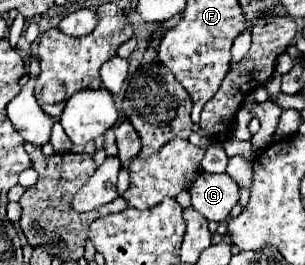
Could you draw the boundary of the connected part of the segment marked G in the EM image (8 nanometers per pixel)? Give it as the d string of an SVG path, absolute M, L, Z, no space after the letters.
M198 174L192 188L192 206L212 222L222 222L240 198L238 184L228 174Z

